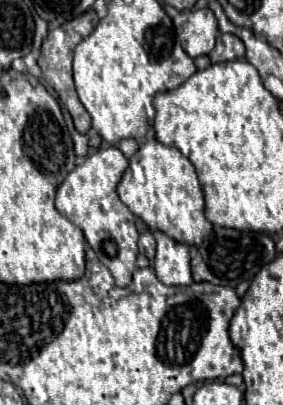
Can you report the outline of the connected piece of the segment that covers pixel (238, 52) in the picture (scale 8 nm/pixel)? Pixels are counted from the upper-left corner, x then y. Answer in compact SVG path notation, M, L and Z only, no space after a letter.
M223 33L221 39L217 41L215 49L211 51L211 63L221 63L221 61L233 61L233 59L243 59L245 57L245 45L239 37Z

